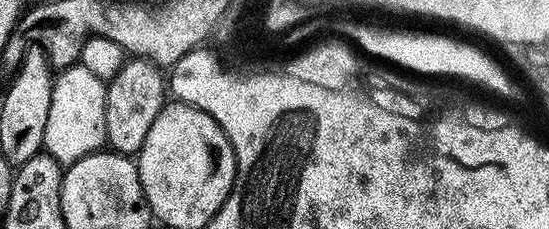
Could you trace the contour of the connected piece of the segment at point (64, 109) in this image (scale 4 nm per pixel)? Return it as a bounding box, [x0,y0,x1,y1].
[43,66,107,166]

